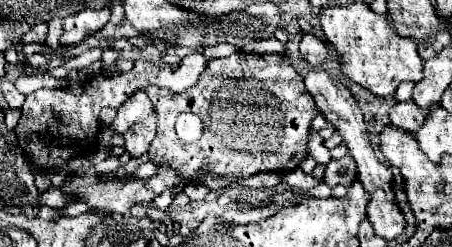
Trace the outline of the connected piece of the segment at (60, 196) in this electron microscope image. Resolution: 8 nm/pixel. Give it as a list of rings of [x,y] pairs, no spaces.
[[[52,187],[42,194],[37,207],[48,206],[52,209],[61,209],[72,202],[73,199],[63,194],[59,188]]]

